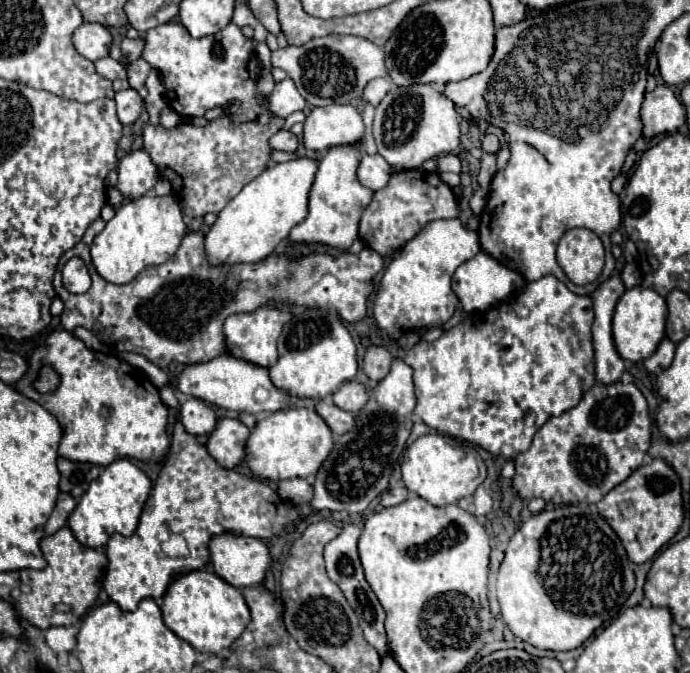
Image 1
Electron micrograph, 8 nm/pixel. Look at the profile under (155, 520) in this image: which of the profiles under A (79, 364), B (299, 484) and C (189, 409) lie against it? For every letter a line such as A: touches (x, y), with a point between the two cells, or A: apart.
A: touches (168, 447)
B: touches (289, 503)
C: touches (186, 430)

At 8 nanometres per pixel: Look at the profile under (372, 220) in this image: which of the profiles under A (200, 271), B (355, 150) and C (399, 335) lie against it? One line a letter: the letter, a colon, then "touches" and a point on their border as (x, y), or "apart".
A: touches (376, 252)
B: touches (362, 214)
C: touches (419, 231)

